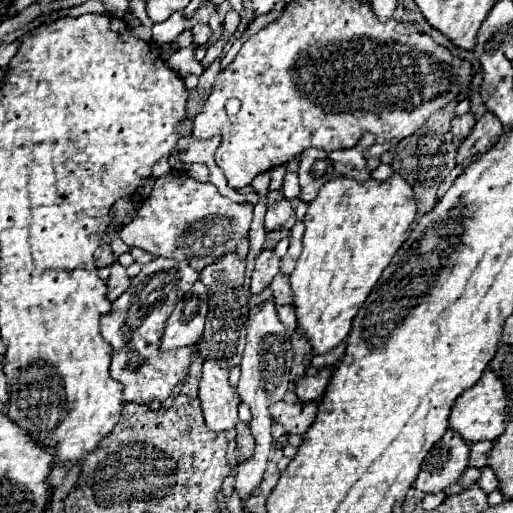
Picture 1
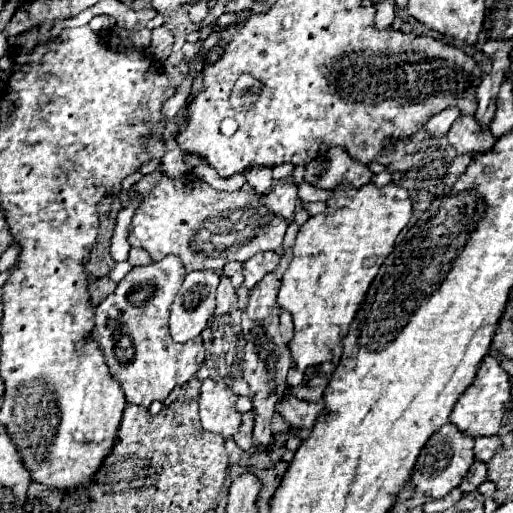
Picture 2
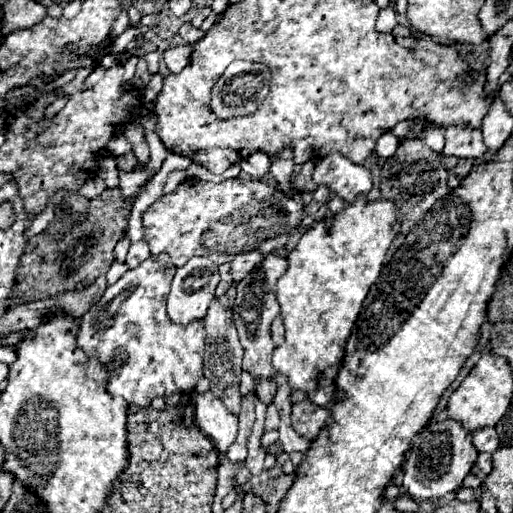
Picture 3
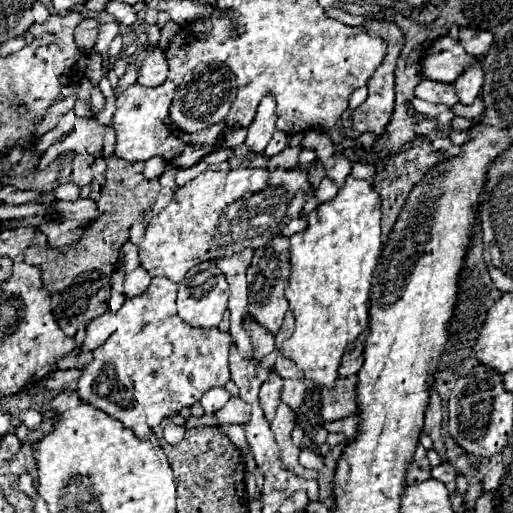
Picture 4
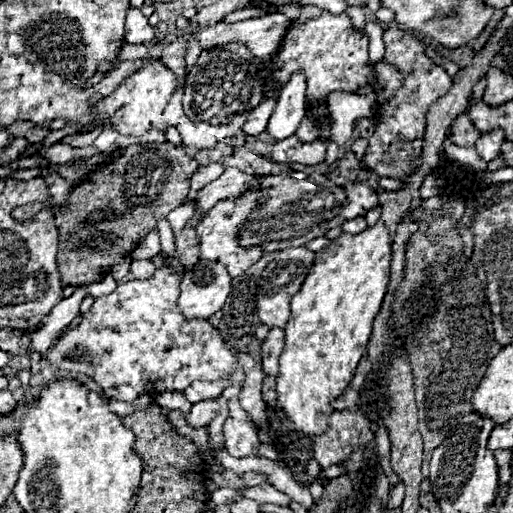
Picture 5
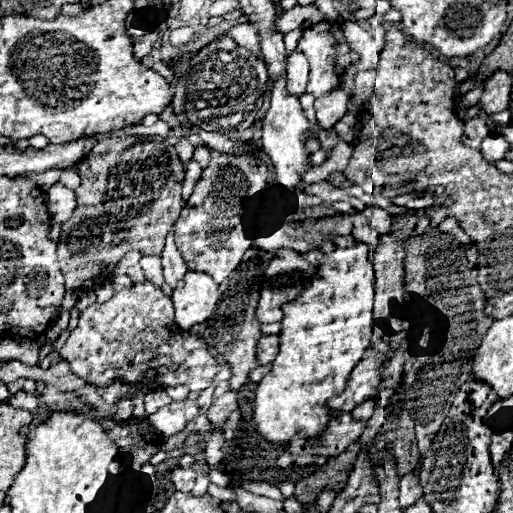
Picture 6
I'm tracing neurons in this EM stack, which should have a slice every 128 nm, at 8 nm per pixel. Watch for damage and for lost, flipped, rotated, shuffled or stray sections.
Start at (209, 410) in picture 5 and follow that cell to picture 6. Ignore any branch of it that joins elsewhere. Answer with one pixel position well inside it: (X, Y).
(171, 419)

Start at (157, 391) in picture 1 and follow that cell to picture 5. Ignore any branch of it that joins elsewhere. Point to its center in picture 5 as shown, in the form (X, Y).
(185, 349)

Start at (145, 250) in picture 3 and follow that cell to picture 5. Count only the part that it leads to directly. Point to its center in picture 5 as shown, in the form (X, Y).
(145, 269)

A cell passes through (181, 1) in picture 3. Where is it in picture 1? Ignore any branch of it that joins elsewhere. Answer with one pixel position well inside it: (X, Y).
(201, 32)

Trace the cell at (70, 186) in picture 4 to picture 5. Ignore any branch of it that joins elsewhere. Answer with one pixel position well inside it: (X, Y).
(79, 140)

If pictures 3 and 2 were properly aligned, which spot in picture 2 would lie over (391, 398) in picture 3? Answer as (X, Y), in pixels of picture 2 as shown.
(393, 395)

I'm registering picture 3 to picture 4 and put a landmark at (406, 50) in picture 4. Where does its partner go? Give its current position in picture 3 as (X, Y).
(444, 92)

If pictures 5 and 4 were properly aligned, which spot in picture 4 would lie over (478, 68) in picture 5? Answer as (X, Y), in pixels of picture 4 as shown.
(444, 28)

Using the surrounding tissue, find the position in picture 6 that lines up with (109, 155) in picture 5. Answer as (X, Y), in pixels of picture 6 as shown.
(97, 160)

